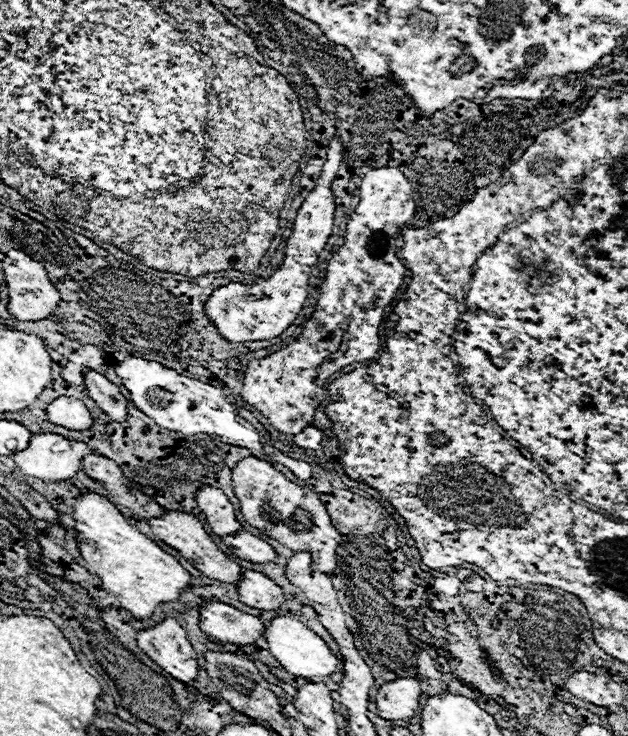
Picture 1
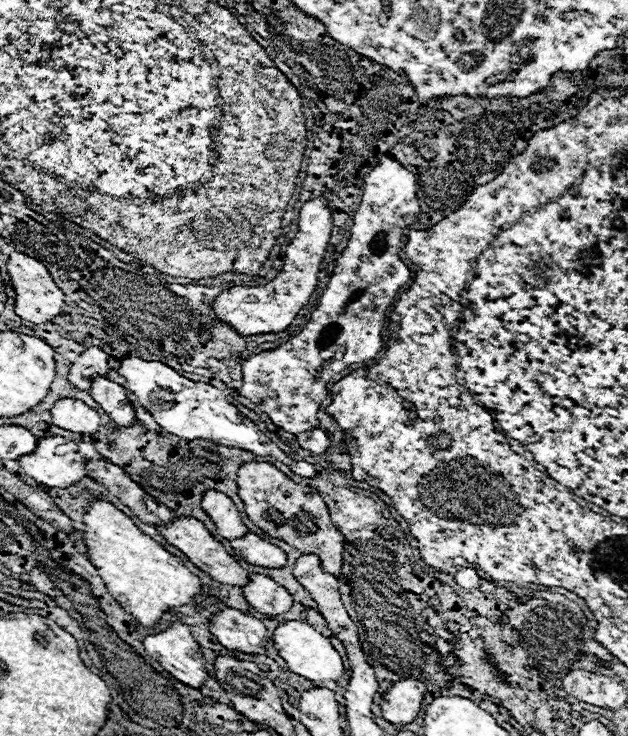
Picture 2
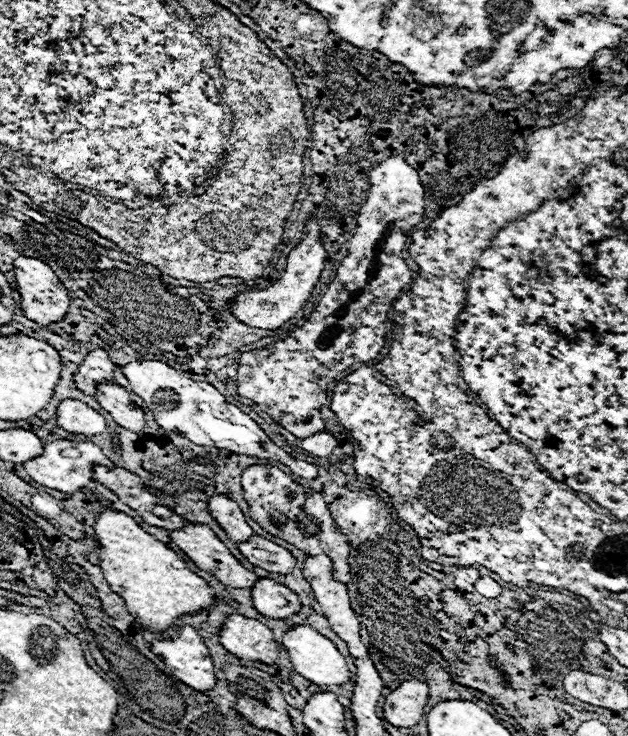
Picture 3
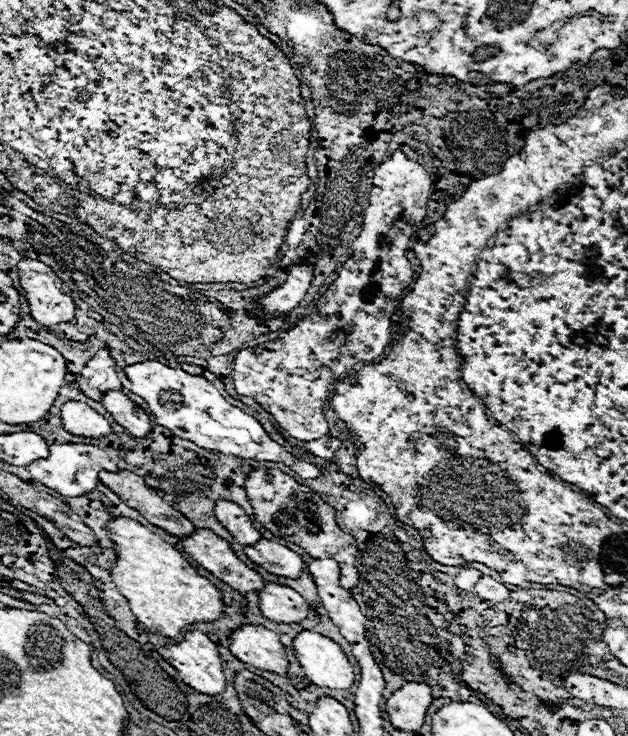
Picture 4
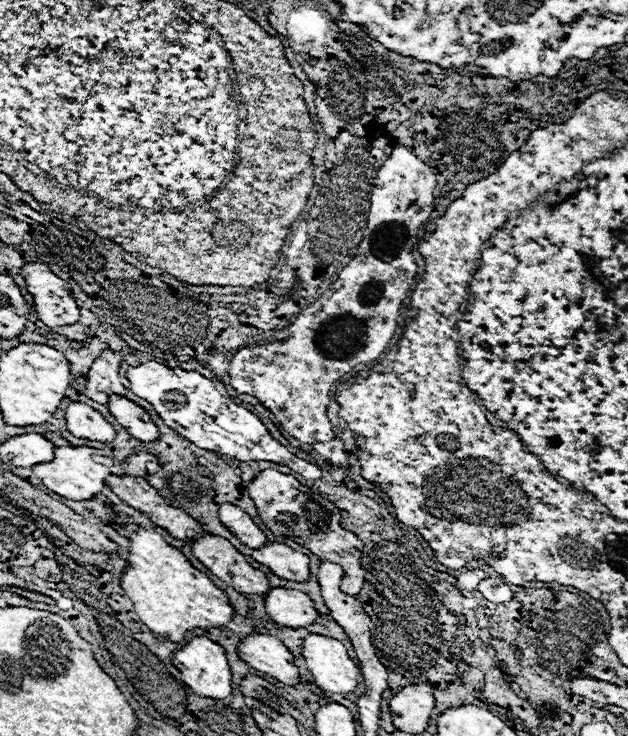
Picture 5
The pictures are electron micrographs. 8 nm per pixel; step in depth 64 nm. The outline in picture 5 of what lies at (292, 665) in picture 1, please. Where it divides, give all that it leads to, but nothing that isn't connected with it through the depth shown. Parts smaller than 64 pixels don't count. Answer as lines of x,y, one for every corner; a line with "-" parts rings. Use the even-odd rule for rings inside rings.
308,634
302,644
302,656
316,684
334,694
350,694
360,682
360,670
348,656
342,642
318,634

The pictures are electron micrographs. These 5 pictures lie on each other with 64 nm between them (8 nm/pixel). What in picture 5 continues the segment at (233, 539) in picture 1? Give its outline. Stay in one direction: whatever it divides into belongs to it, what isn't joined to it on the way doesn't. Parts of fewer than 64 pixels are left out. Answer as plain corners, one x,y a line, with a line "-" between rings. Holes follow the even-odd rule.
270,542
264,548
252,552
254,560
268,566
276,576
284,580
304,582
310,578
310,560
306,554
292,550
286,544

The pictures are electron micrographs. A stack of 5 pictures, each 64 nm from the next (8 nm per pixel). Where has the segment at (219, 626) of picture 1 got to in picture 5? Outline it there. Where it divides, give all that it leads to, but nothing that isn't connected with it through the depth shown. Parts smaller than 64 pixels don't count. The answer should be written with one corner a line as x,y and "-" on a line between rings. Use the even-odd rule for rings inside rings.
250,634
240,642
238,654
248,666
264,672
266,676
282,682
288,688
300,684
300,674
298,666
294,664
294,656
272,634

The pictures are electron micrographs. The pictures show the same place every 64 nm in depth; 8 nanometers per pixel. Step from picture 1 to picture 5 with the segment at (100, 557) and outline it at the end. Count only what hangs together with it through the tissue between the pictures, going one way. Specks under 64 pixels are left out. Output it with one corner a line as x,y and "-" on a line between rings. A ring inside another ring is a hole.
136,524
126,526
130,536
130,558
128,568
122,574
122,588
134,602
140,620
158,636
180,644
186,634
196,628
222,628
232,622
234,610
228,594
220,590
204,572
196,570
184,554
164,542
164,538
152,530
138,528

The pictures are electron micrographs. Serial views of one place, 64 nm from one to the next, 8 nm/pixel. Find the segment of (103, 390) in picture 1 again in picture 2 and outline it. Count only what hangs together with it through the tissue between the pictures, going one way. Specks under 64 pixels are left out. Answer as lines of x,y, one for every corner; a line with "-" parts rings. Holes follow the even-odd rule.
96,376
92,380
90,394
116,424
124,428
130,428
130,424
136,424
136,412
132,408
132,402
126,396
124,386
110,382
102,376

